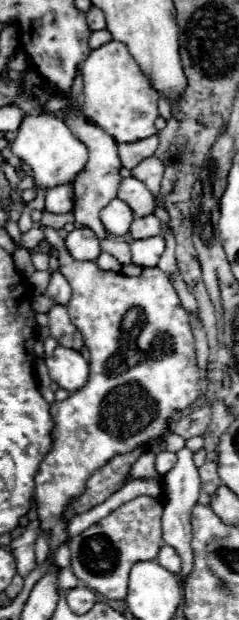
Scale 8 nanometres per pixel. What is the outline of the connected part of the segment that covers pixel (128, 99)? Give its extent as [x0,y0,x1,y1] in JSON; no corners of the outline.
[82,42,158,142]

